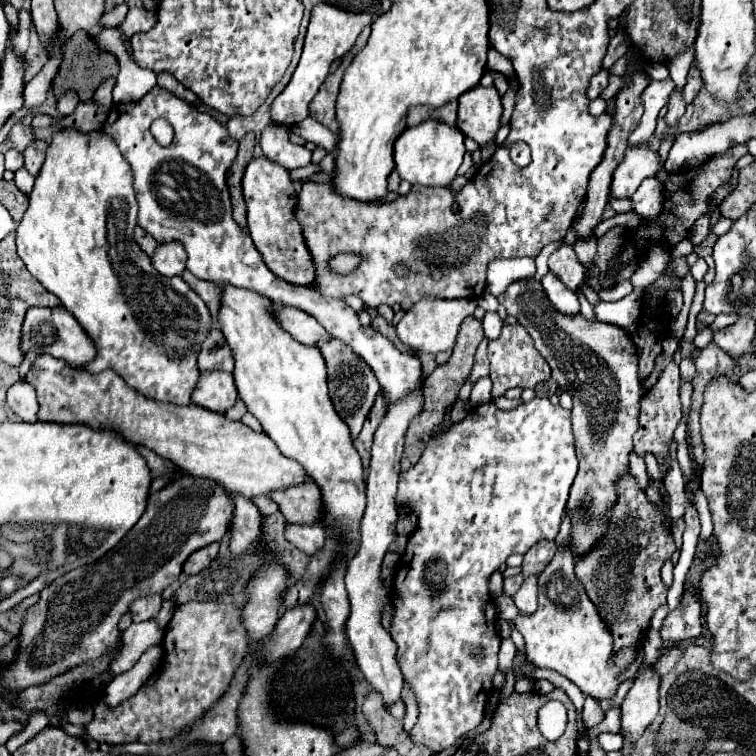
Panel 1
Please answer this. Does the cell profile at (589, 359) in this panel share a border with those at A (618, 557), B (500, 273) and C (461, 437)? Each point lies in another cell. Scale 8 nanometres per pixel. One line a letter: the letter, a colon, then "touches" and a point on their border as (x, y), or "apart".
A: touches (611, 509)
B: touches (515, 281)
C: touches (575, 454)

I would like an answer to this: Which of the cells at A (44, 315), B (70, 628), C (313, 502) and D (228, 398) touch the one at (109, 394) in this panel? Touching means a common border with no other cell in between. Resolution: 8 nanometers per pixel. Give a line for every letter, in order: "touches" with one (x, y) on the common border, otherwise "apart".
A: touches (61, 359)
B: touches (209, 479)
C: touches (288, 487)
D: touches (207, 409)

